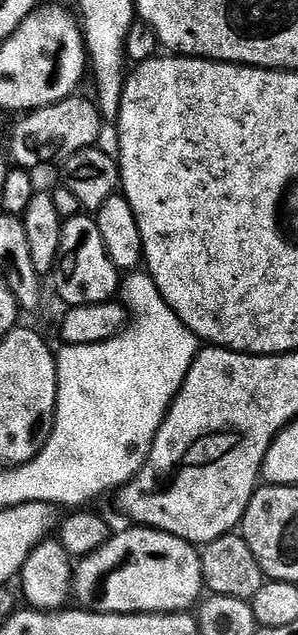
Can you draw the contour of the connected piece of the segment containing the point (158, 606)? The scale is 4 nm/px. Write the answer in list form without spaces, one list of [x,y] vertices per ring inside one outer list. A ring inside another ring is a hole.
[[[130,528],[124,533],[116,532],[89,556],[78,558],[73,569],[74,600],[79,600],[76,602],[82,608],[93,613],[181,613],[190,610],[190,605],[200,600],[199,592],[205,589],[200,550],[190,541],[160,529]]]

